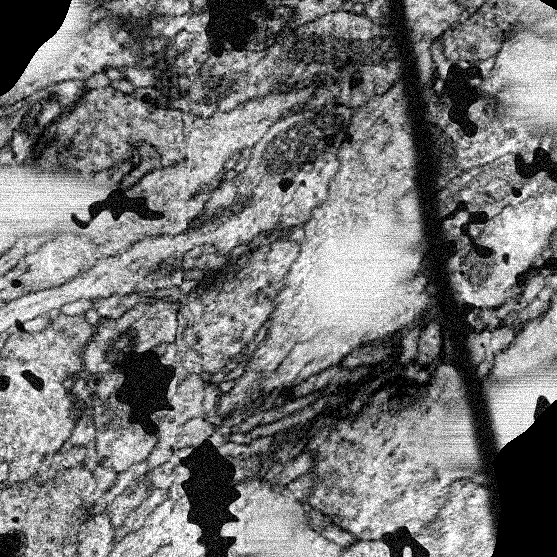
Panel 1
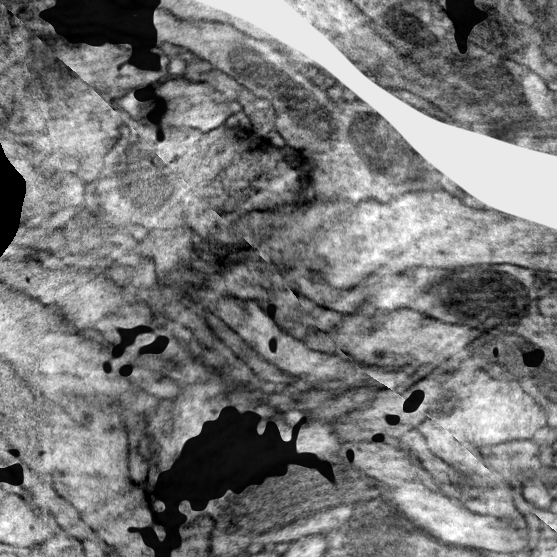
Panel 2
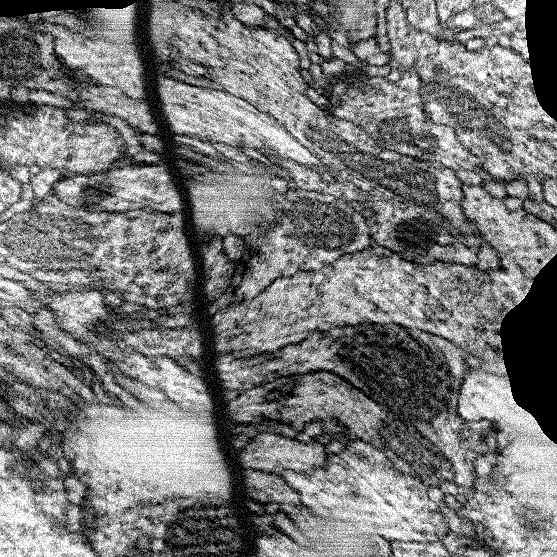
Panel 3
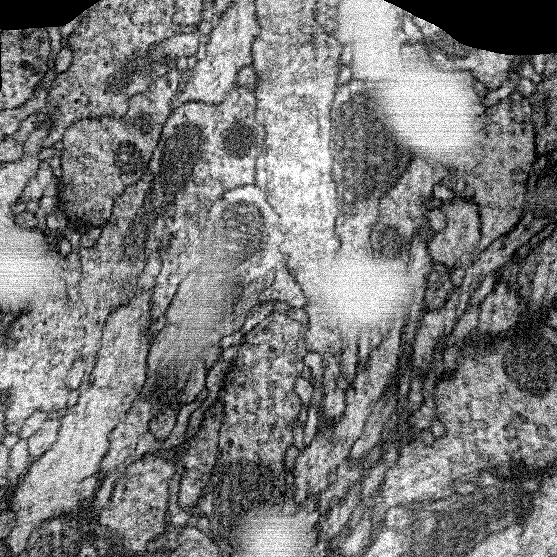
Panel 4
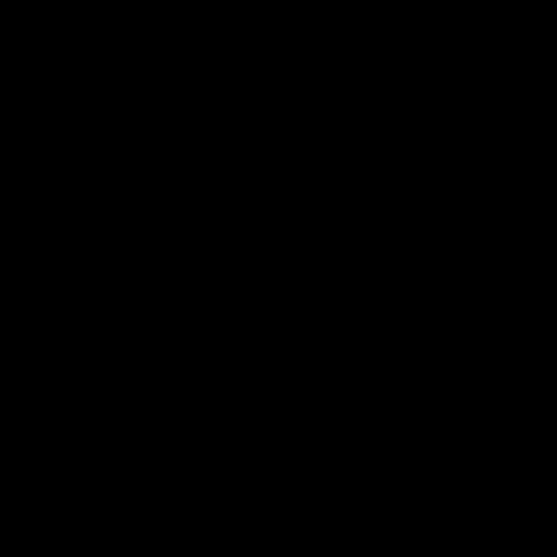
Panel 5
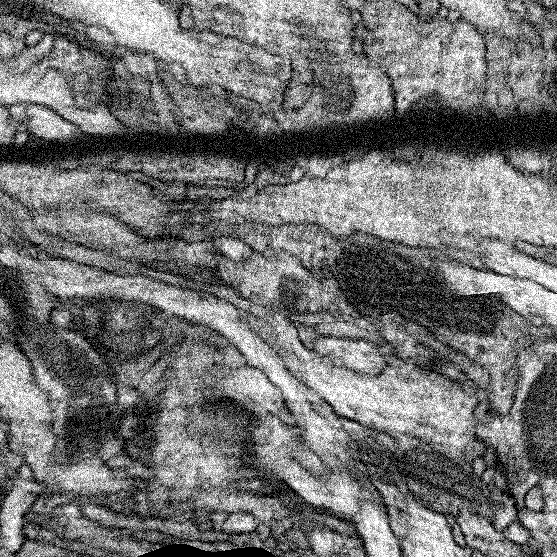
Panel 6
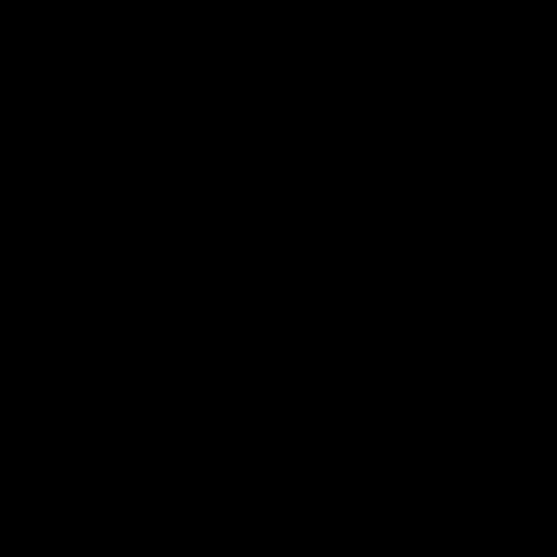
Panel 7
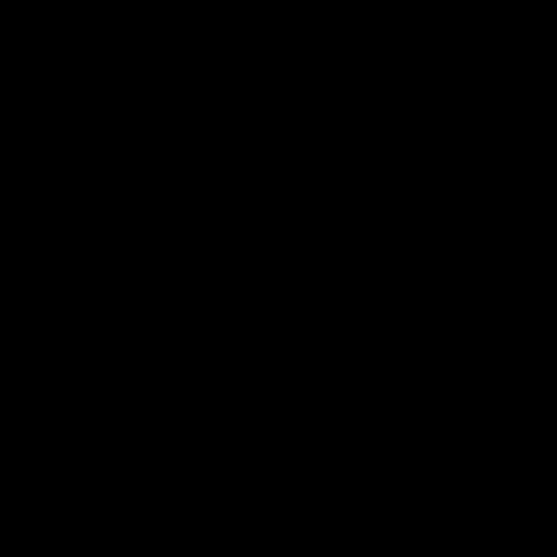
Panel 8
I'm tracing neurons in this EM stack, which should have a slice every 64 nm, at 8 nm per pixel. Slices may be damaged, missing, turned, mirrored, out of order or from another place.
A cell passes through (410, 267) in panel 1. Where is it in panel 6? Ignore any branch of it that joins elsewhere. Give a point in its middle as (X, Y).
(231, 248)

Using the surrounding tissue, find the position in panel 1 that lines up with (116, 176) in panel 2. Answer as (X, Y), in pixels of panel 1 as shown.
(102, 432)

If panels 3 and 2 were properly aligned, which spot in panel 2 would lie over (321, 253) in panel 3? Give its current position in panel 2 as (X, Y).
(386, 184)

